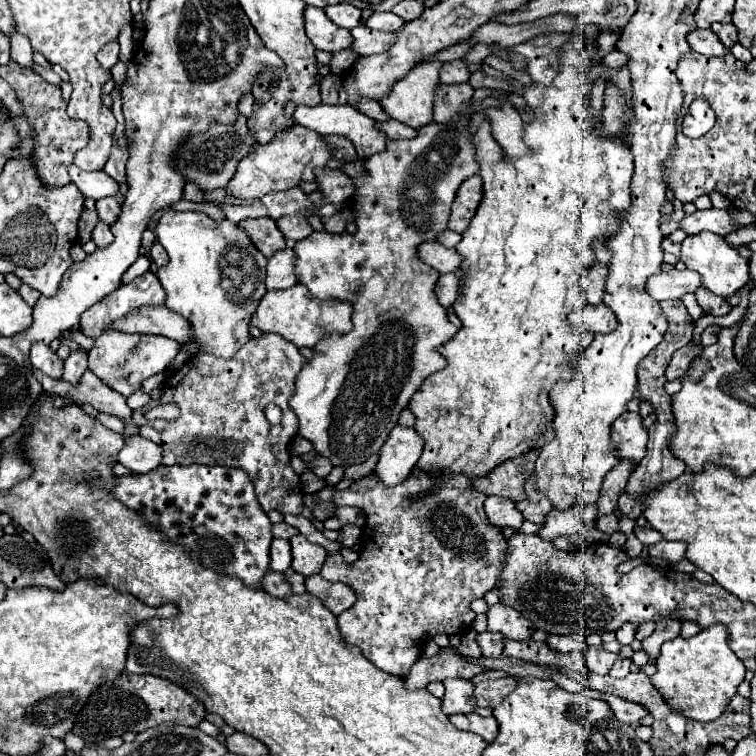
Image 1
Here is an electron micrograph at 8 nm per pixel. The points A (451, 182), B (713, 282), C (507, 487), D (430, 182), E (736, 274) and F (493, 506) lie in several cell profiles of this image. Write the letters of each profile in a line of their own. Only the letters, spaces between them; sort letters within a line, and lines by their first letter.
A D
B E
C
F

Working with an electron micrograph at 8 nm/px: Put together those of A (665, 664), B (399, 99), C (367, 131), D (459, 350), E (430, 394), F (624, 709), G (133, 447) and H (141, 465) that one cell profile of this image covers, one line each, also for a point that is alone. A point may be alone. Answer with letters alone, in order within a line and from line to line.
A
B
C
D E
F
G H

